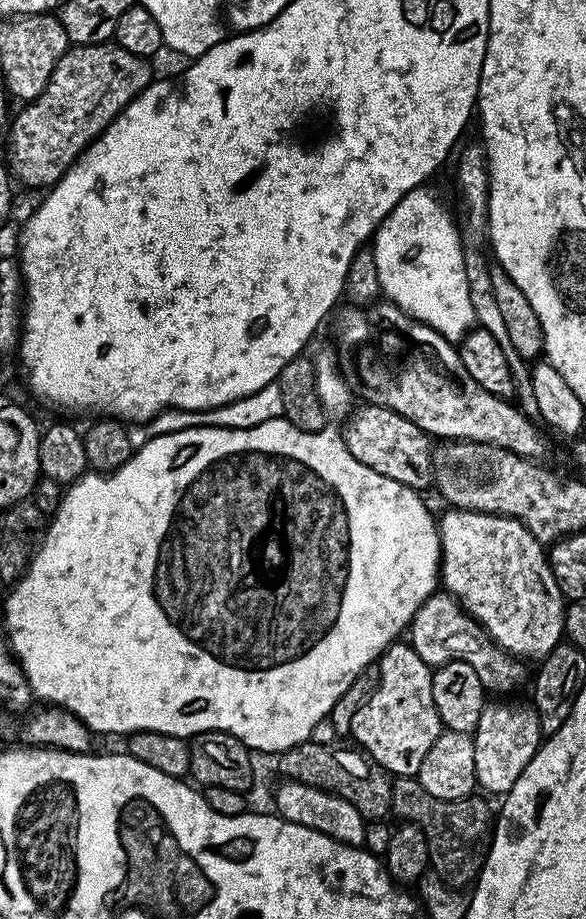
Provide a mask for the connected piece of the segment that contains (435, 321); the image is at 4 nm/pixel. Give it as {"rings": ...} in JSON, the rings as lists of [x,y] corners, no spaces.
{"rings":[[[421,186],[405,194],[402,202],[398,202],[398,206],[390,210],[390,214],[376,229],[371,250],[378,262],[381,293],[407,316],[421,320],[426,326],[442,334],[442,338],[459,342],[476,324],[476,315],[470,306],[470,290],[466,290],[466,266],[460,245],[460,229],[453,213],[451,216],[440,205],[439,198],[434,193],[427,192],[428,190]]]}

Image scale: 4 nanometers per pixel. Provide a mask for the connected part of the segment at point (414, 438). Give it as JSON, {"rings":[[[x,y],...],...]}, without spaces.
{"rings":[[[377,404],[363,407],[357,407],[342,428],[344,444],[350,450],[350,454],[354,454],[354,458],[358,458],[362,466],[370,466],[370,470],[386,478],[394,478],[394,482],[402,482],[408,488],[424,490],[427,484],[429,487],[434,480],[432,475],[434,444],[428,433],[414,426],[414,422],[402,418],[402,414],[394,410]]]}

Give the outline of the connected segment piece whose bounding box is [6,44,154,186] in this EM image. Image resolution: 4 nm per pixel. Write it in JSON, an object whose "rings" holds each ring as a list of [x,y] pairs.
{"rings":[[[104,44],[69,47],[68,52],[62,54],[58,66],[54,66],[54,74],[42,94],[21,107],[23,109],[15,116],[8,132],[6,166],[15,181],[25,180],[28,184],[43,186],[59,182],[76,158],[104,132],[113,118],[152,83],[154,73],[149,59],[141,59],[123,50],[117,51],[117,56],[107,56],[104,50]]]}

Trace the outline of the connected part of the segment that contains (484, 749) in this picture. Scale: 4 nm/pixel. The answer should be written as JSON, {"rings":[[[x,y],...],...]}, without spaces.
{"rings":[[[487,703],[482,714],[479,715],[478,726],[473,733],[474,742],[474,768],[477,785],[498,796],[507,795],[507,792],[513,788],[518,777],[525,770],[530,762],[530,758],[540,748],[544,738],[544,733],[541,730],[540,716],[537,714],[535,707],[529,703],[518,704],[492,704]]]}

